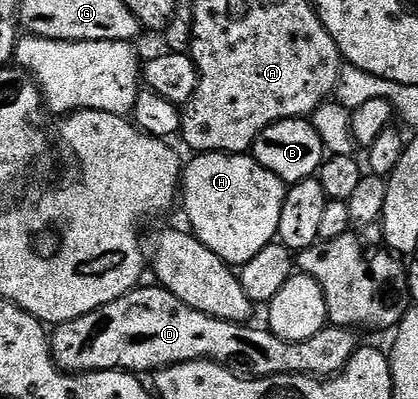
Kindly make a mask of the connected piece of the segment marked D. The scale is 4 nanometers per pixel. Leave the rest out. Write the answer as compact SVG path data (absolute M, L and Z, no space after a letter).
M140 285L135 290L109 301L85 317L58 324L50 332L51 356L61 371L130 371L154 373L164 367L188 363L194 359L212 359L214 363L235 369L248 367L255 377L265 375L314 375L330 377L339 374L357 350L356 332L346 327L328 325L309 341L285 341L262 326L230 323L201 313L181 301L164 287Z

